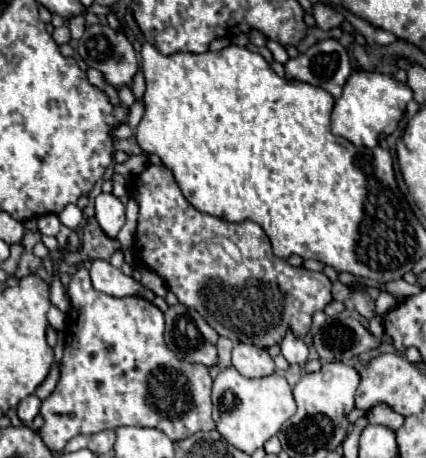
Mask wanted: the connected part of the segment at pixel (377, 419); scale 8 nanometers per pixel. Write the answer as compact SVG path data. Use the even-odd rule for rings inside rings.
M380 403L368 411L367 419L374 425L385 425L397 431L405 417L401 413L395 413L395 409L391 409L389 405Z

